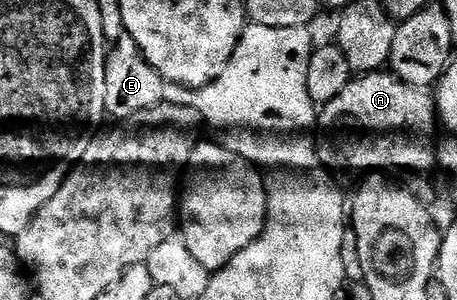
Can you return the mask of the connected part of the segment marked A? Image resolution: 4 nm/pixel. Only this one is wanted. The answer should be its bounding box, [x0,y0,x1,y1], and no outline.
[314,69,438,205]

